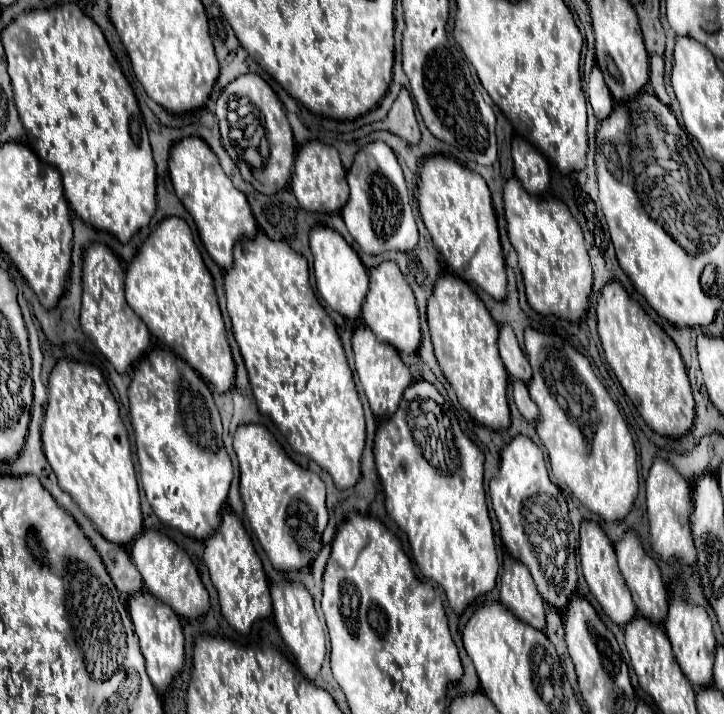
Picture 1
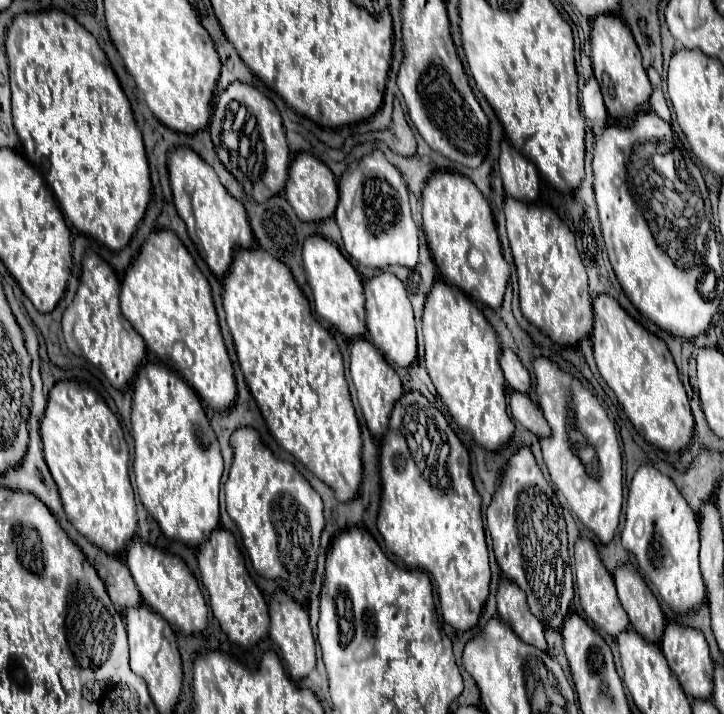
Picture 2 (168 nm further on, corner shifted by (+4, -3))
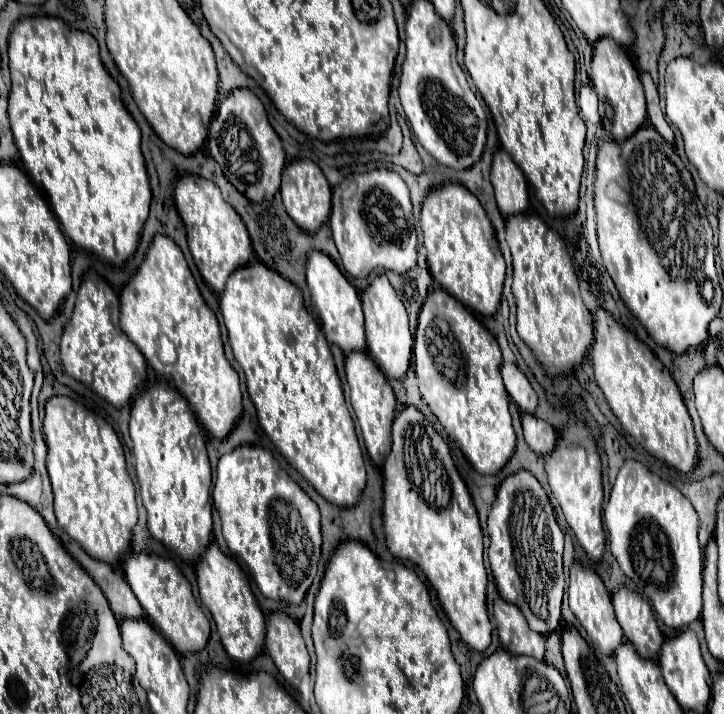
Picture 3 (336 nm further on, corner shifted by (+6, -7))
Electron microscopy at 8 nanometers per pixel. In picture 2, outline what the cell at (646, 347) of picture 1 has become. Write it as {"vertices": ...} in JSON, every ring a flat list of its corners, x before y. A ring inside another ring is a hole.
{"vertices":[[599,294,593,300,593,316,595,322,591,330,591,342,599,374,615,392,635,430,649,444,665,452,679,452,687,448,695,422,691,416,687,392,679,380,679,370,667,344,655,334,649,334,649,330,635,322,621,308,621,304,607,294]]}

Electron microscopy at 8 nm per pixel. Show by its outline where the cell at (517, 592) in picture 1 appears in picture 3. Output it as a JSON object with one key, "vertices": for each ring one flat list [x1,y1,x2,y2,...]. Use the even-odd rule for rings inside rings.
{"vertices":[[495,598,493,616,497,622,497,632,501,646,511,654,525,654,537,660,543,660,545,640,541,634,533,632,521,614,521,610,503,598]]}

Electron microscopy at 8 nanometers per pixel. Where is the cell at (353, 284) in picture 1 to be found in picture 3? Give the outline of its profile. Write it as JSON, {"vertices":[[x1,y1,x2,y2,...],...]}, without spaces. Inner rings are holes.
{"vertices":[[309,252,307,260,307,284,311,290,311,300,317,308,323,334,329,344,337,344,345,354,365,352,365,330,363,330,363,310,357,290,345,280,335,262,323,252]]}

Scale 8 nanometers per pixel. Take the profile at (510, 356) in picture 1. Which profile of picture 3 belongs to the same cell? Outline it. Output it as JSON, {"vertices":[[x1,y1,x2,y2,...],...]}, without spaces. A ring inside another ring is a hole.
{"vertices":[[503,364,501,374,503,374,503,382,511,400,519,406,521,412,533,414,537,408,537,394,531,388,525,374,515,364]]}

